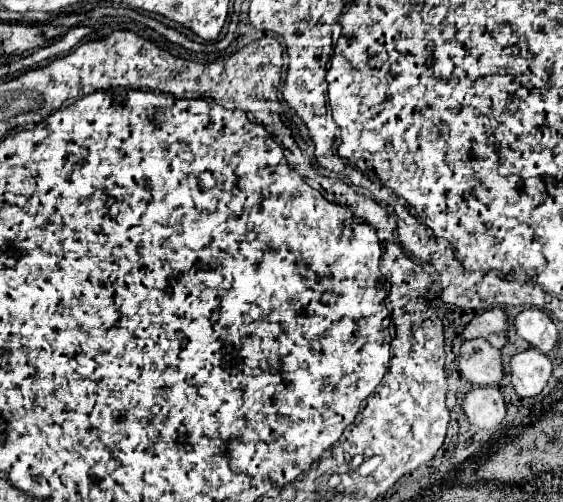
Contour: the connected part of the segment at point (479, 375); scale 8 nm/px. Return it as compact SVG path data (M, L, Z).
M485 338L465 340L459 370L475 386L497 386L505 376L501 350L493 348Z

